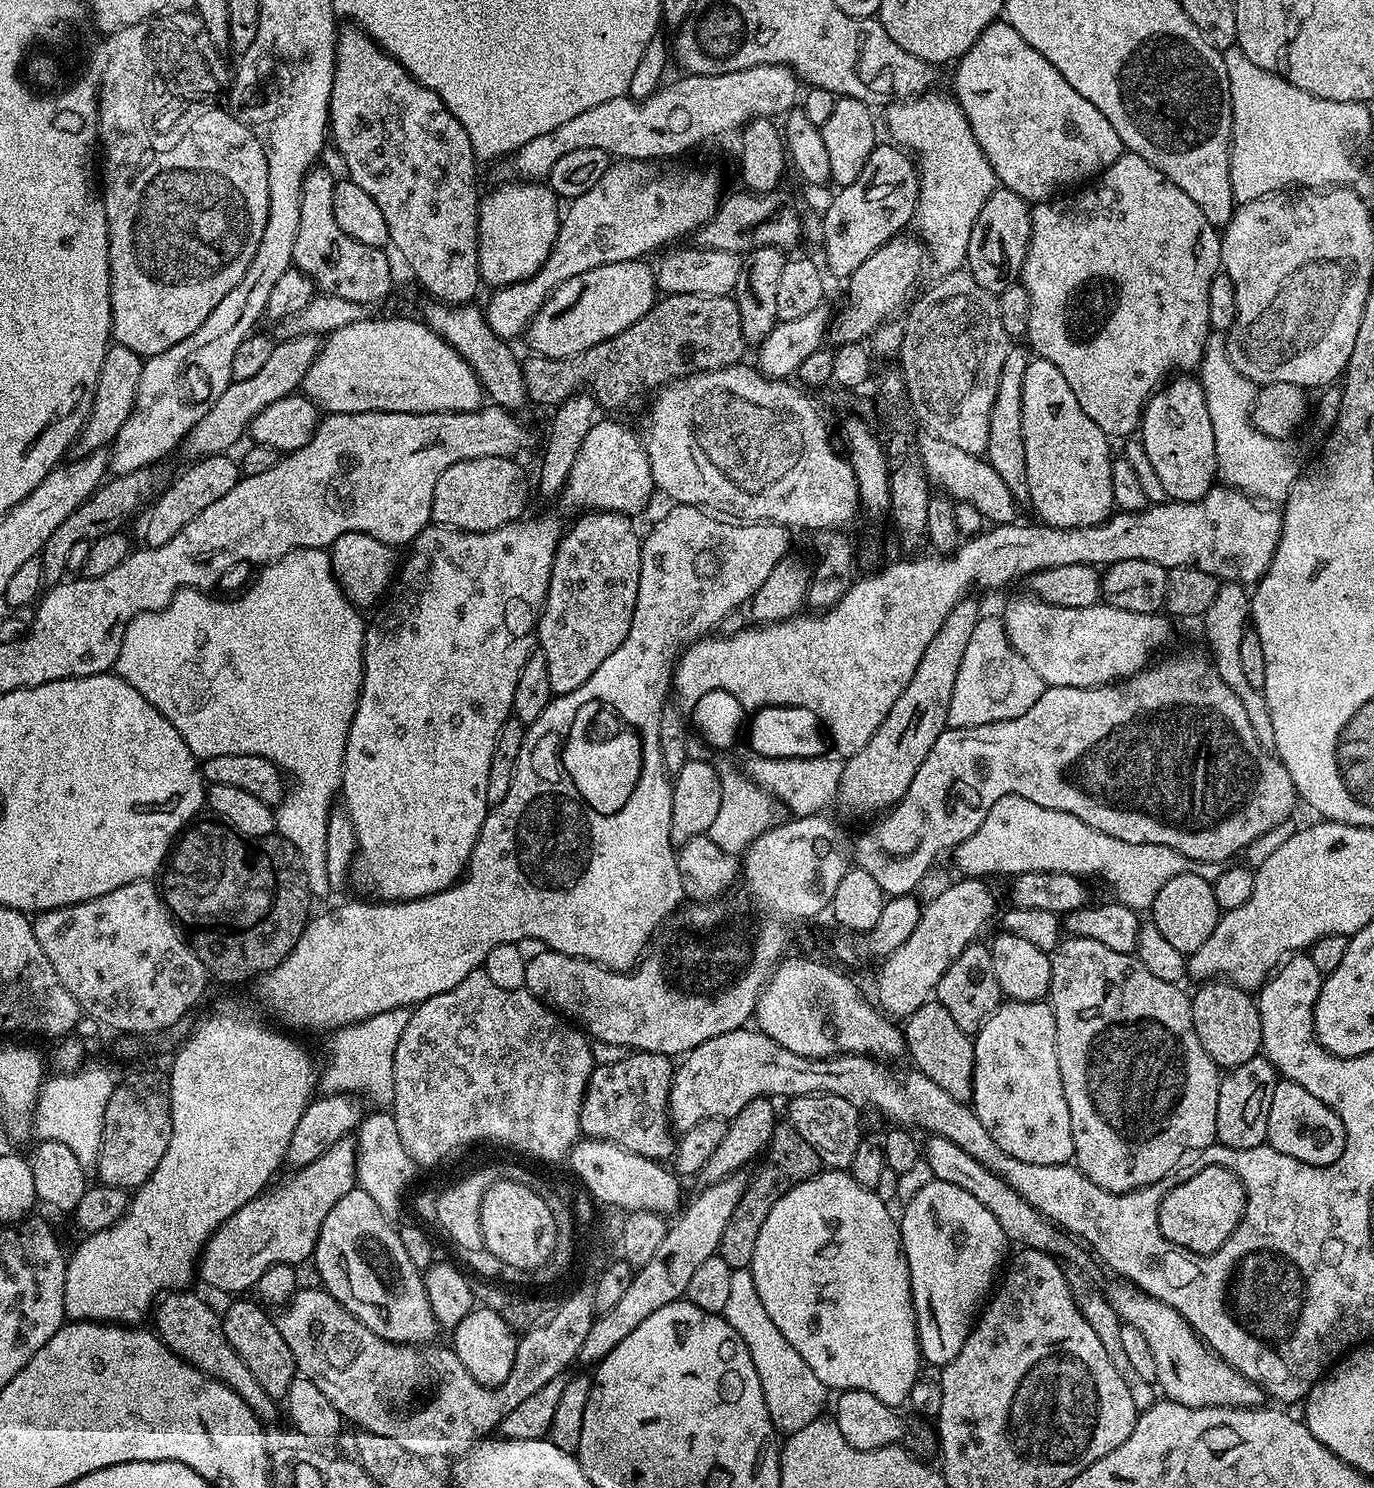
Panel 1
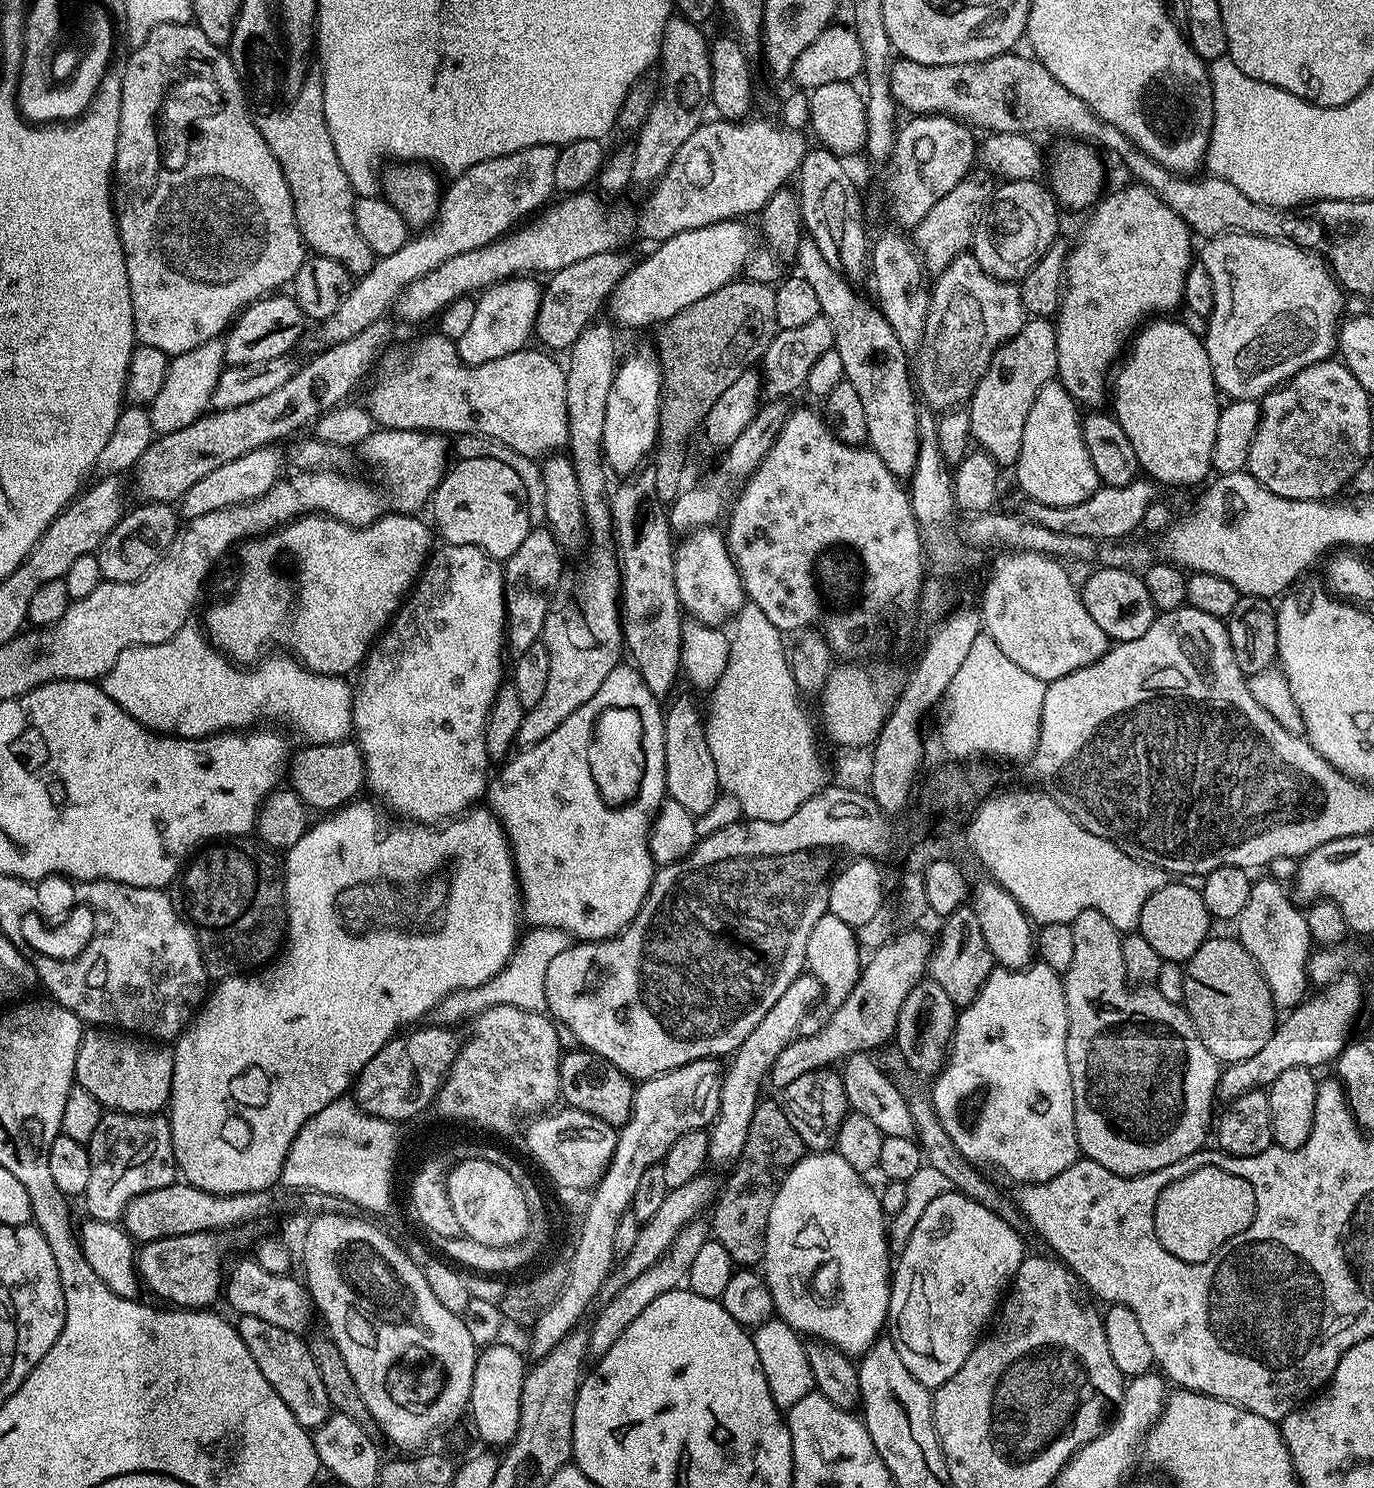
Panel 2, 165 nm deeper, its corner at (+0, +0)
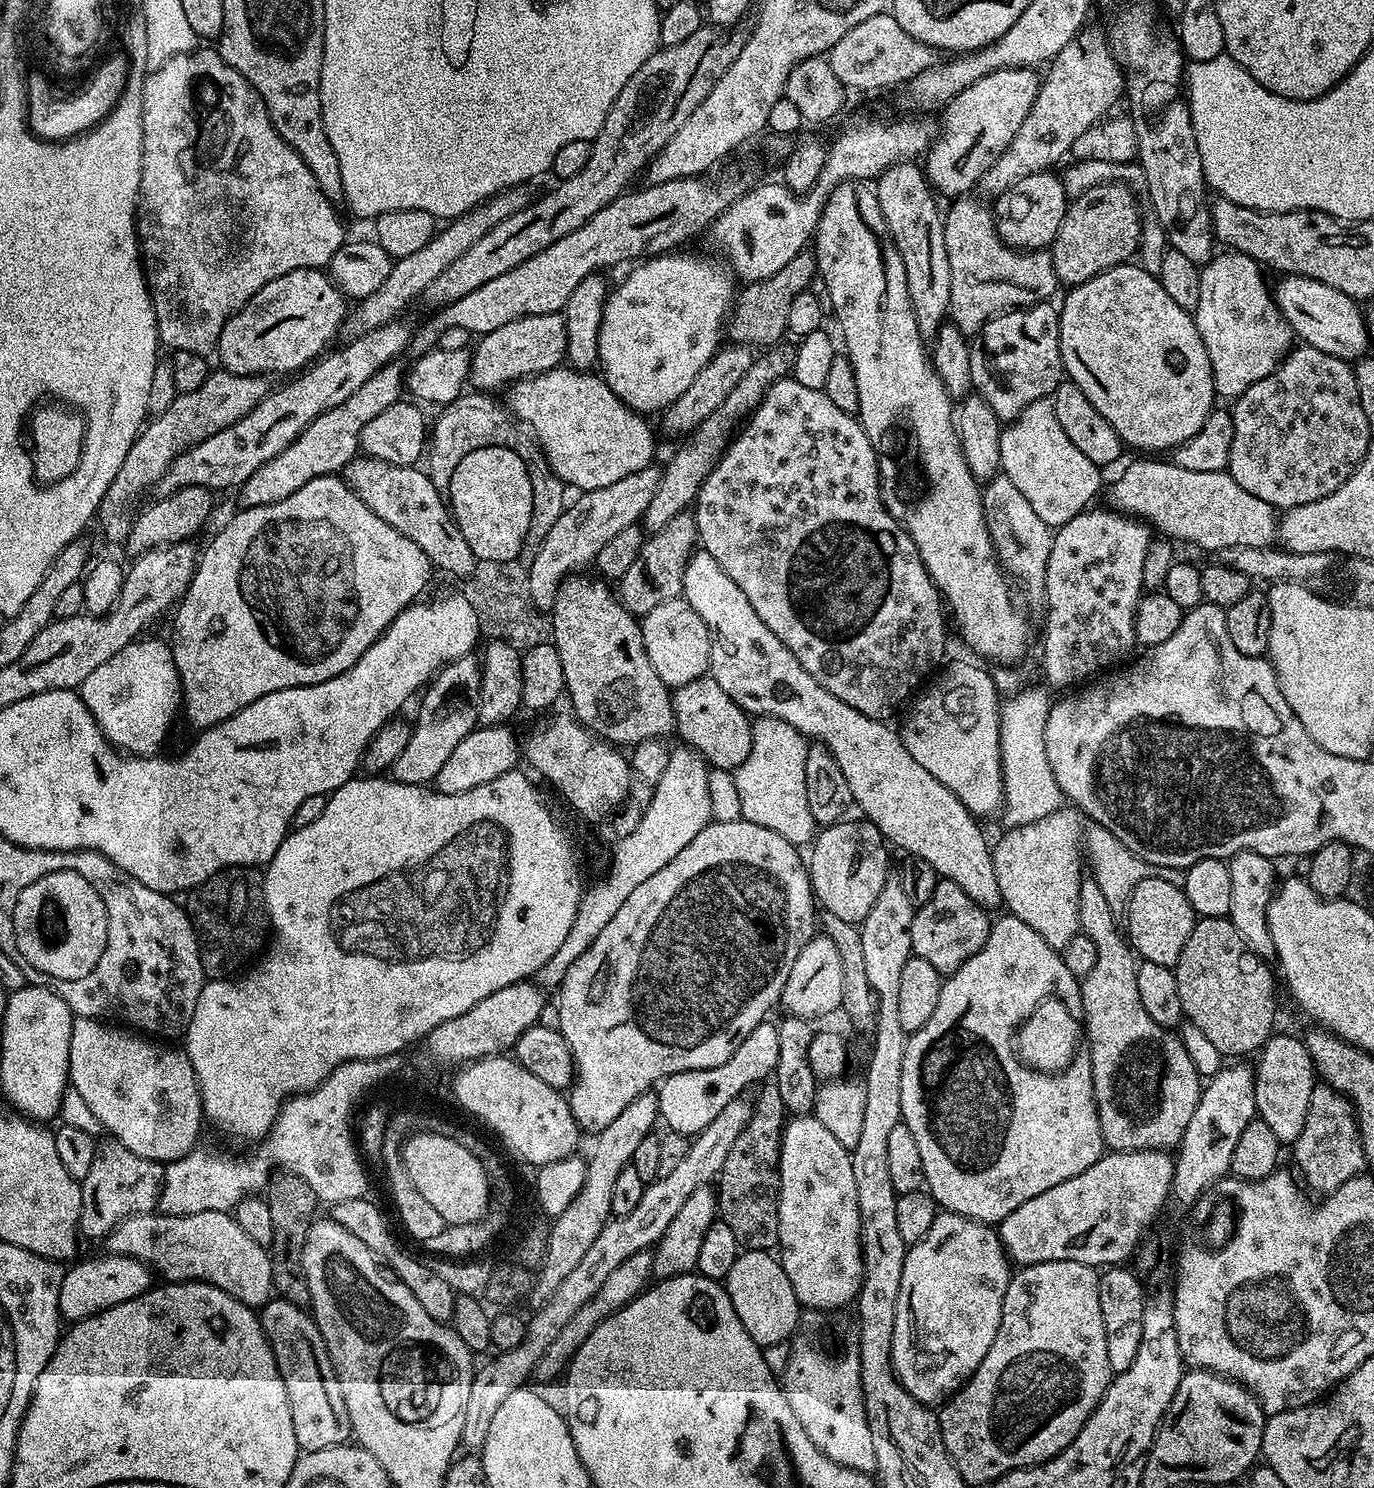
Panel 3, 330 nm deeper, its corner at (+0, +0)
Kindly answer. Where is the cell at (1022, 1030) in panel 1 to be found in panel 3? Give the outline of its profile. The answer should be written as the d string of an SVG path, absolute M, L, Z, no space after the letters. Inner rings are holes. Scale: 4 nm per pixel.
M1004 914L1000 921L997 919L993 923L982 950L978 950L978 954L974 954L959 970L943 981L938 1007L934 1009L934 1014L930 1014L930 1022L926 1022L926 1026L911 1033L904 1041L902 1123L908 1127L910 1134L914 1134L918 1155L922 1157L926 1190L945 1212L953 1212L983 1224L999 1225L1000 1221L1005 1220L1014 1210L1018 1210L1022 1202L1030 1202L1030 1198L1042 1194L1042 1190L1050 1190L1050 1186L1058 1186L1058 1182L1066 1182L1066 1178L1074 1178L1074 1174L1082 1174L1082 1170L1090 1170L1090 1166L1094 1166L1094 1162L1098 1162L1100 1157L1105 1155L1106 1145L1100 1133L1098 1110L1094 1098L1094 1070L1090 1066L1090 1054L1086 1050L1080 1050L1064 1069L1055 1074L1049 1074L1025 1064L1014 1047L1017 1031L1024 1020L1040 1003L1049 998L1060 1000L1067 1010L1075 1014L1084 1011L1080 980L1074 974L1070 974L1070 970L1066 970L1063 955L1052 948L1050 942L1046 942L1046 938L1038 934L1038 930L1030 930L1030 926L1022 922L1022 918Z

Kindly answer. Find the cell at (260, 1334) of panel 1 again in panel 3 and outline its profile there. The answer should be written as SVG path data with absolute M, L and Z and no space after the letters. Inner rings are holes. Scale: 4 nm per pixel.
M279 1298L268 1299L259 1309L258 1315L260 1328L274 1354L278 1374L286 1386L286 1398L290 1398L290 1418L294 1421L294 1438L298 1442L301 1453L326 1450L326 1446L349 1443L352 1427L350 1414L346 1414L346 1398L342 1398L342 1386L338 1386L336 1371L330 1362L326 1342L316 1325L316 1317L311 1311L294 1306L294 1302L286 1302Z

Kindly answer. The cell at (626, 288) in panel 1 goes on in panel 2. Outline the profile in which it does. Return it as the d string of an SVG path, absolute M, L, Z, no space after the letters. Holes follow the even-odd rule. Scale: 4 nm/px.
M743 219L723 220L657 243L653 247L656 249L641 264L633 263L632 269L618 282L610 297L611 319L628 328L640 328L655 320L666 322L686 306L698 302L698 298L706 298L706 294L714 294L714 290L732 283L745 271L754 253L752 232L744 224L747 223Z

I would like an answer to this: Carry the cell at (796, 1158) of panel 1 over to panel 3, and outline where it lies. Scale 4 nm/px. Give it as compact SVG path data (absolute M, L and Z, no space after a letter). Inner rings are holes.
M768 1082L761 1087L760 1093L755 1093L754 1103L752 1105L752 1113L750 1114L750 1122L746 1122L746 1130L742 1130L742 1134L738 1134L738 1138L734 1138L734 1146L730 1146L730 1154L726 1154L726 1162L722 1166L718 1177L718 1216L726 1222L726 1226L730 1226L730 1231L734 1234L734 1238L738 1238L741 1249L752 1249L754 1251L764 1251L775 1249L779 1245L778 1238L778 1206L780 1205L780 1143L784 1137L784 1125L786 1123L786 1109L782 1102L782 1094L778 1094L775 1083Z

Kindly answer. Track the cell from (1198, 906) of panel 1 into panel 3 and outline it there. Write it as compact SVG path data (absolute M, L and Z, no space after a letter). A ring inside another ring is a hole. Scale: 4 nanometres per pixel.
M1155 874L1134 886L1126 909L1127 918L1126 939L1132 945L1132 951L1140 960L1158 962L1158 966L1167 968L1172 968L1178 962L1182 946L1186 946L1186 938L1190 938L1190 930L1194 930L1198 919L1183 888L1174 886L1174 882L1163 881Z

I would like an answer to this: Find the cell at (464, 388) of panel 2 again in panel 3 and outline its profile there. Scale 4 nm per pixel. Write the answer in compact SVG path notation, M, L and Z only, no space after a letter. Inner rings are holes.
M561 366L559 368L551 368L548 372L543 372L537 376L528 376L525 380L518 380L515 384L507 389L506 399L507 407L511 414L519 423L529 423L534 430L537 431L538 441L543 448L544 457L552 469L552 474L556 475L569 489L576 488L580 492L589 492L590 490L602 490L602 486L610 486L613 482L619 482L621 478L626 478L630 474L638 474L638 470L649 467L653 463L652 455L656 452L656 436L652 433L652 428L647 424L645 417L623 404L614 394L614 390L610 390L610 386L606 383L603 375L594 375L591 371L577 371L571 366Z

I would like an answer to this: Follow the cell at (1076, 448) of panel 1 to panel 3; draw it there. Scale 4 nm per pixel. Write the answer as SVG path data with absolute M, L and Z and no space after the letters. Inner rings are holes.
M1051 399L1030 402L1030 406L1026 406L1026 410L1022 410L1022 414L1018 414L1018 418L1011 421L1011 423L1001 431L1000 467L1003 475L1008 476L1010 482L1014 482L1014 486L1018 486L1018 490L1022 490L1022 494L1026 494L1026 502L1030 502L1030 507L1037 512L1038 518L1042 518L1042 522L1046 522L1048 527L1053 530L1062 527L1066 522L1070 522L1070 518L1074 518L1079 512L1085 511L1085 509L1095 501L1092 499L1094 499L1099 492L1101 495L1102 492L1102 484L1100 488L1101 469L1097 468L1094 462L1090 462L1090 458L1086 458L1086 454L1082 454L1082 450L1078 450L1078 446L1074 446L1074 442L1070 442L1070 438L1066 438L1066 430L1062 430L1062 426L1058 423L1058 414L1054 414L1054 406L1052 405Z

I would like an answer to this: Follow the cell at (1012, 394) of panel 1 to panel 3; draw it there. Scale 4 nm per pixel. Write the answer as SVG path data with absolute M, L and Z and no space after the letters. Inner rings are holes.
M1041 302L1031 304L1028 308L1013 308L1011 312L1002 312L993 320L987 320L974 337L970 354L972 386L1001 422L1016 420L1018 414L1030 406L1030 402L1049 399L1060 381L1065 379L1060 353L1060 313L1052 306L1051 303Z

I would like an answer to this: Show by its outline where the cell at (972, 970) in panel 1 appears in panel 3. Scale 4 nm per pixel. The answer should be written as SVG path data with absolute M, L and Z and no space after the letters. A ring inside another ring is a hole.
M941 879L937 883L934 894L930 894L930 902L919 905L910 924L910 942L912 955L926 958L934 970L938 970L941 977L947 978L959 970L963 964L986 942L990 934L993 921L988 920L989 909L978 906L962 886L954 882Z

